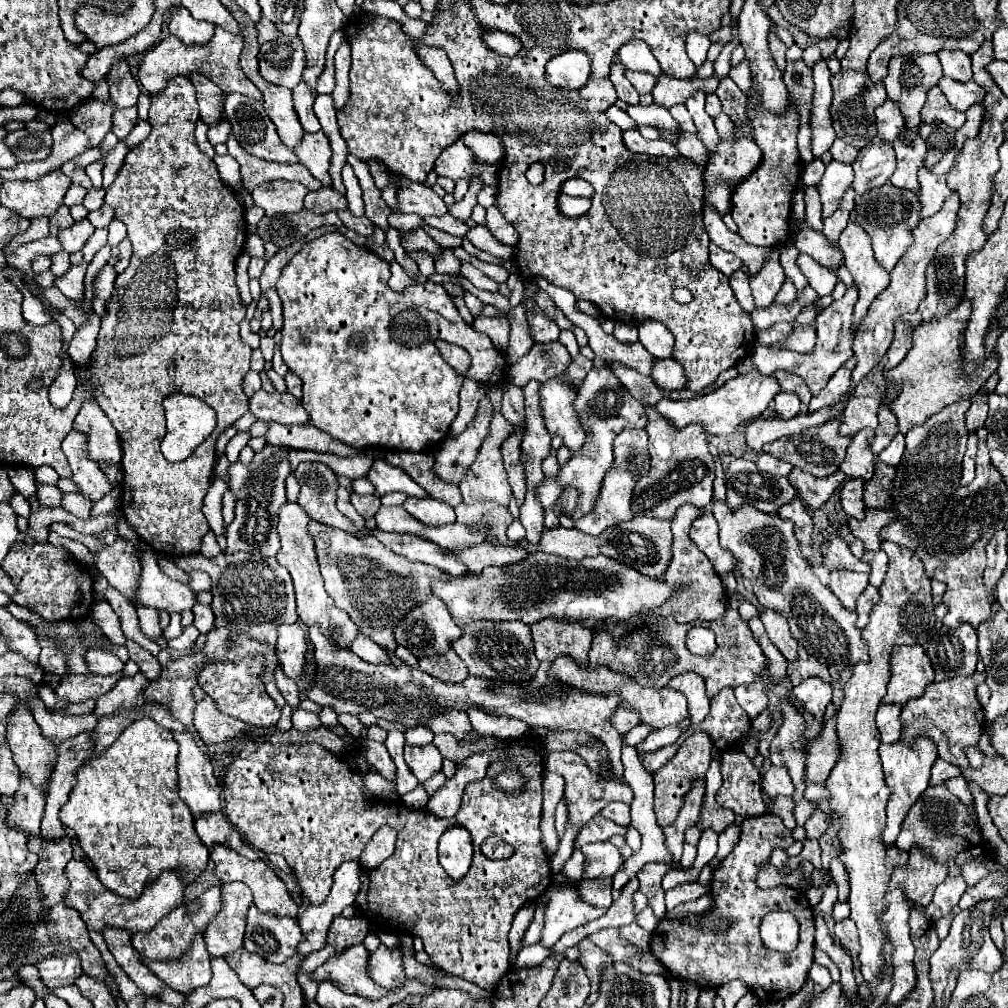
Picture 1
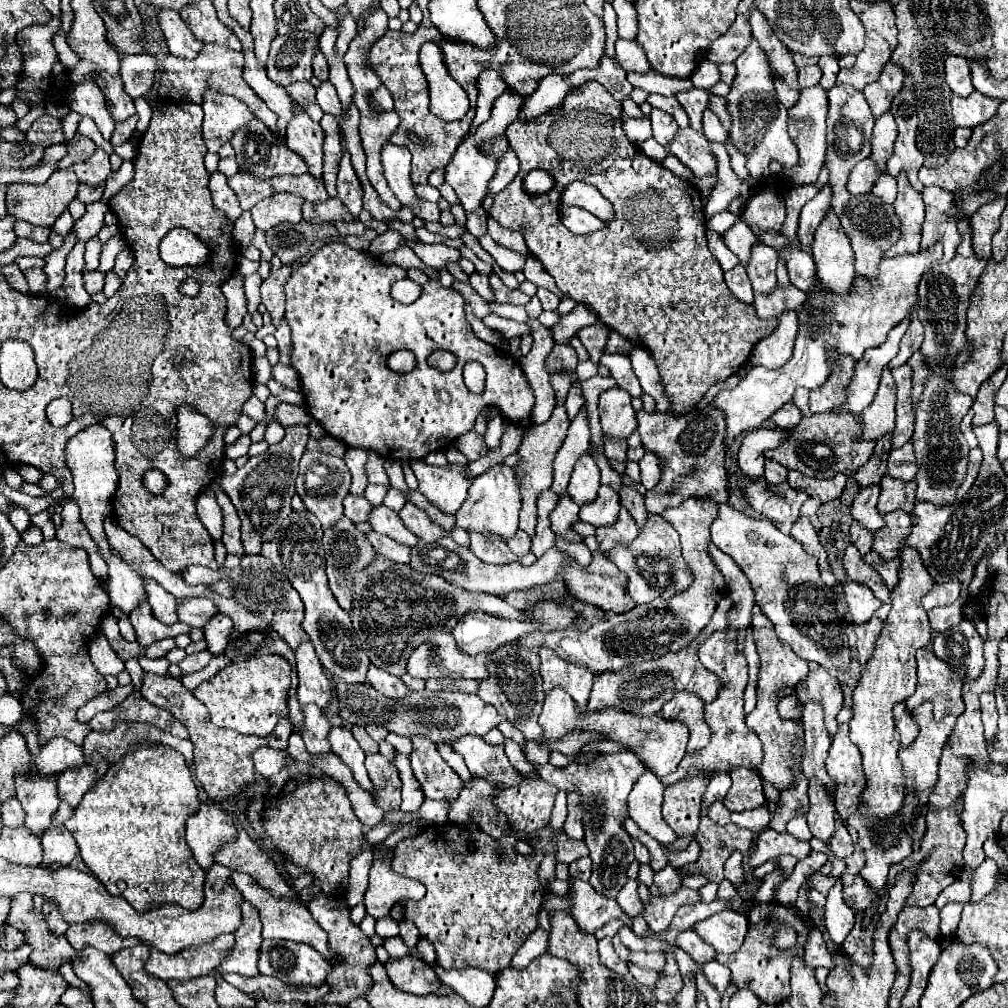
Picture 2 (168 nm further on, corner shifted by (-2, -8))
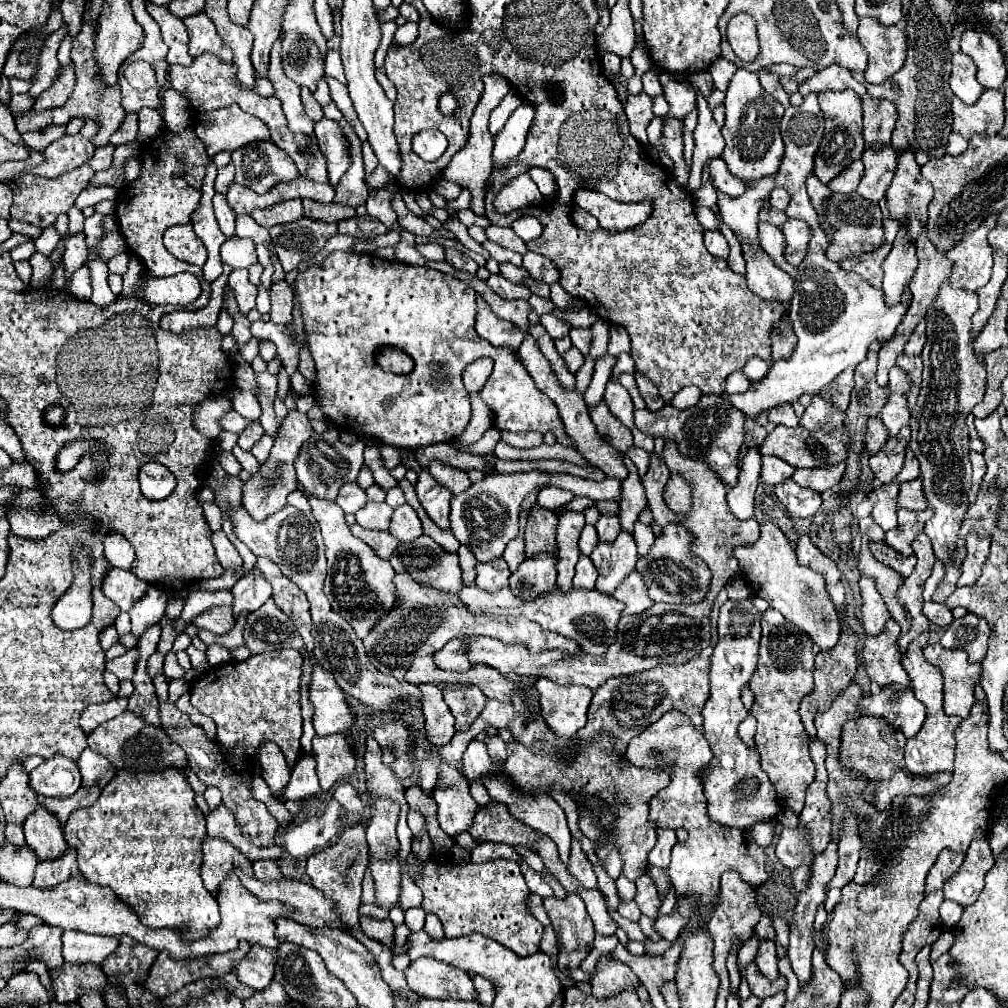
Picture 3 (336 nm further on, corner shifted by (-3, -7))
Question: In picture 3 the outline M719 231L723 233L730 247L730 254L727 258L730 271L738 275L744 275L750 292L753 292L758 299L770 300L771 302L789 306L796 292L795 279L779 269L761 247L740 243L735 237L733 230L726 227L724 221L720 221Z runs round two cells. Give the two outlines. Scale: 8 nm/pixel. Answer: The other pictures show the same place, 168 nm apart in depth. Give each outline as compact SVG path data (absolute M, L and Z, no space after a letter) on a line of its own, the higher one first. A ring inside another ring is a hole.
M720 221L720 232L723 233L730 247L730 254L727 258L728 268L738 275L746 275L746 261L740 243L731 228L726 227L724 221Z
M742 243L746 283L758 299L789 306L796 292L795 279L779 269L759 246Z

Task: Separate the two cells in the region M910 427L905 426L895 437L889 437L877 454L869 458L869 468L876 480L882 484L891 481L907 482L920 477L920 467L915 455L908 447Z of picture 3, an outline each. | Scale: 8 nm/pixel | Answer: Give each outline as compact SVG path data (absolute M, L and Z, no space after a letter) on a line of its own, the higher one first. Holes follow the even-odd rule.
M905 426L895 437L889 437L877 454L869 458L869 468L876 480L890 484L900 472L910 440L910 427Z
M906 448L905 459L903 461L900 472L898 472L896 477L896 482L907 482L913 480L914 478L920 477L920 467L918 460L915 459L915 455L911 451L911 448Z

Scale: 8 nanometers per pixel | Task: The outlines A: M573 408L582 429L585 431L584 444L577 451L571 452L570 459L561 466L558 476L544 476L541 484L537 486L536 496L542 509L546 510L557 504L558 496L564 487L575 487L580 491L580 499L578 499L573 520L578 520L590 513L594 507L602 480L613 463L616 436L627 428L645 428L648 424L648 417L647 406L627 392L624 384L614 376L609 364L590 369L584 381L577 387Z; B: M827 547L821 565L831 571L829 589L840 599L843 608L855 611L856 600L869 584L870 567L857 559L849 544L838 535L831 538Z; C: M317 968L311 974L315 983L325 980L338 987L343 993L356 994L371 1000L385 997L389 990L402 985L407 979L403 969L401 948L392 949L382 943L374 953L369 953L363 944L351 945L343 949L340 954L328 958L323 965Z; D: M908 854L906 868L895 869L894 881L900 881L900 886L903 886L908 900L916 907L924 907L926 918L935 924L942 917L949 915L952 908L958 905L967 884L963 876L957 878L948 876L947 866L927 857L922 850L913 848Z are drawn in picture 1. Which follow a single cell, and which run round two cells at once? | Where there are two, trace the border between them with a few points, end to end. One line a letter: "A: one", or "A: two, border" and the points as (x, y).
A: one
B: two, border (831, 571), (846, 569), (867, 574)
C: two, border (369, 953), (366, 962), (368, 975), (388, 990)
D: two, border (947, 875), (933, 891), (931, 901), (925, 908)

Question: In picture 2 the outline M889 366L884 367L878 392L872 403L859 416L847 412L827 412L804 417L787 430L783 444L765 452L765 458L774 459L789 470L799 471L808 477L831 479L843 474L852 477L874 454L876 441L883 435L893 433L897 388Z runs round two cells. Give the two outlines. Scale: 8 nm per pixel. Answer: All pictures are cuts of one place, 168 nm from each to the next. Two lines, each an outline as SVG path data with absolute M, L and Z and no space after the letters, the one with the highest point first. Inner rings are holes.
M888 367L883 369L872 403L859 415L862 422L861 440L876 442L883 435L893 433L895 428L897 388L891 368Z
M827 412L804 417L787 430L783 444L765 452L765 458L774 459L789 470L799 471L808 477L831 479L843 474L852 477L874 454L876 442L861 440L862 422L860 416L847 412Z

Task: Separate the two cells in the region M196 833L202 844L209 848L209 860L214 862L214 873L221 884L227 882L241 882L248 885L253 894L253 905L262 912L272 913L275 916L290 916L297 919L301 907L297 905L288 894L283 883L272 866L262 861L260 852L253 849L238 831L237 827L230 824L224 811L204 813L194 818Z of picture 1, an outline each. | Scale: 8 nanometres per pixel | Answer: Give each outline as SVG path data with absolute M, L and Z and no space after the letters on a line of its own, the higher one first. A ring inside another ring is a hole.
M224 811L214 813L204 813L202 816L194 818L196 833L200 837L202 844L212 848L213 843L224 844L227 848L234 849L247 859L261 859L260 852L253 849L238 831L237 827L230 824Z
M213 843L209 848L209 860L214 862L214 873L221 884L227 882L241 882L248 885L253 894L253 905L256 905L262 912L272 913L275 916L290 916L297 919L301 907L297 905L291 895L288 894L285 883L283 883L272 866L266 865L266 862L247 859L240 853L234 852L234 849L227 848L224 844Z

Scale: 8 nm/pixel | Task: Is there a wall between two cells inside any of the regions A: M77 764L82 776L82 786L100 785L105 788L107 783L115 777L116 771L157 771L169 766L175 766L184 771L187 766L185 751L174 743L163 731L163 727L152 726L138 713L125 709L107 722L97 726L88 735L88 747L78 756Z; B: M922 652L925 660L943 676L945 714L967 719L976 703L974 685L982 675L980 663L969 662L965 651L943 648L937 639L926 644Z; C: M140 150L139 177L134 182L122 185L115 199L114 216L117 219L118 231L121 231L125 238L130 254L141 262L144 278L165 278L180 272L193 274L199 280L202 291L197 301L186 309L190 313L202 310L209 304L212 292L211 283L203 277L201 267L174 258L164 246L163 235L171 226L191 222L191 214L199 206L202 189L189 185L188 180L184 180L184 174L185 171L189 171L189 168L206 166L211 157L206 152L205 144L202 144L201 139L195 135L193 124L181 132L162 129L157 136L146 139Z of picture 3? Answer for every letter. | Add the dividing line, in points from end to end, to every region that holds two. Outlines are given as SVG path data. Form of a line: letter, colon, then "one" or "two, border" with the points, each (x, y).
A: two, border (88, 747), (104, 755), (116, 770)
B: one
C: one

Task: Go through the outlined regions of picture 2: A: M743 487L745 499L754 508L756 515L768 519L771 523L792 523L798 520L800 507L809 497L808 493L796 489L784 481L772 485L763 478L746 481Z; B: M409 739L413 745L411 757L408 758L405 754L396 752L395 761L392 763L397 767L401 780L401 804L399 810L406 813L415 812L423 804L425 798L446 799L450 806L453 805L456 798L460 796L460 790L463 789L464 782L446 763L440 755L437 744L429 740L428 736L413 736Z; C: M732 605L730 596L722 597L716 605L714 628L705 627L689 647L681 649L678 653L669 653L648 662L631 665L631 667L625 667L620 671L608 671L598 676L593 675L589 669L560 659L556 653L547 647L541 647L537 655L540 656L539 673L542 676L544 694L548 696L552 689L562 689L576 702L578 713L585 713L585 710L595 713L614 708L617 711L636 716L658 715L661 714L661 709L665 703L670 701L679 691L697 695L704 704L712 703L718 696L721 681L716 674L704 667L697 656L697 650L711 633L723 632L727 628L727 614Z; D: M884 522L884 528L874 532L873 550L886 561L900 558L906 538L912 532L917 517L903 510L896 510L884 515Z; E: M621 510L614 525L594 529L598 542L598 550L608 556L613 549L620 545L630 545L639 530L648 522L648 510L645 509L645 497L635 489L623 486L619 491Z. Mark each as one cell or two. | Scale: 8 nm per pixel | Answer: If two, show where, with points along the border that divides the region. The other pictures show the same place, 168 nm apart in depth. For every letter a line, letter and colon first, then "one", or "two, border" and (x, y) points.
A: one
B: two, border (409, 758), (413, 776), (419, 783), (425, 797)
C: two, border (594, 675), (586, 704), (587, 709)
D: one
E: two, border (621, 508), (629, 514), (638, 530)

